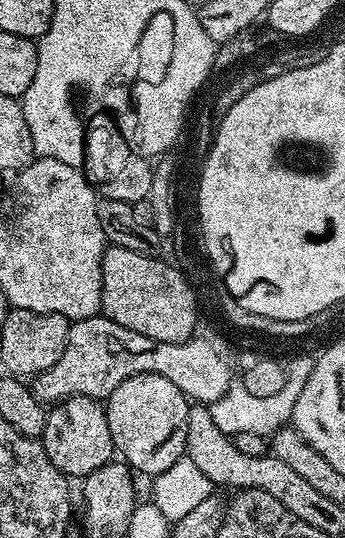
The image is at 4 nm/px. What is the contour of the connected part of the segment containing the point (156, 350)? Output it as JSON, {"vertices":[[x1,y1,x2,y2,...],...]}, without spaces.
{"vertices":[[97,314,69,323,62,358,58,358,50,370,34,377,30,387,41,402,59,402,67,396,89,396,103,401,111,392,118,390,126,378,149,372,170,378,170,382,174,382,174,386,178,386,189,401,211,406,233,387,229,366,227,359,218,360,216,353,204,344,194,341,182,345,158,342,154,338,146,338,146,334,118,326,118,322,103,314]]}

